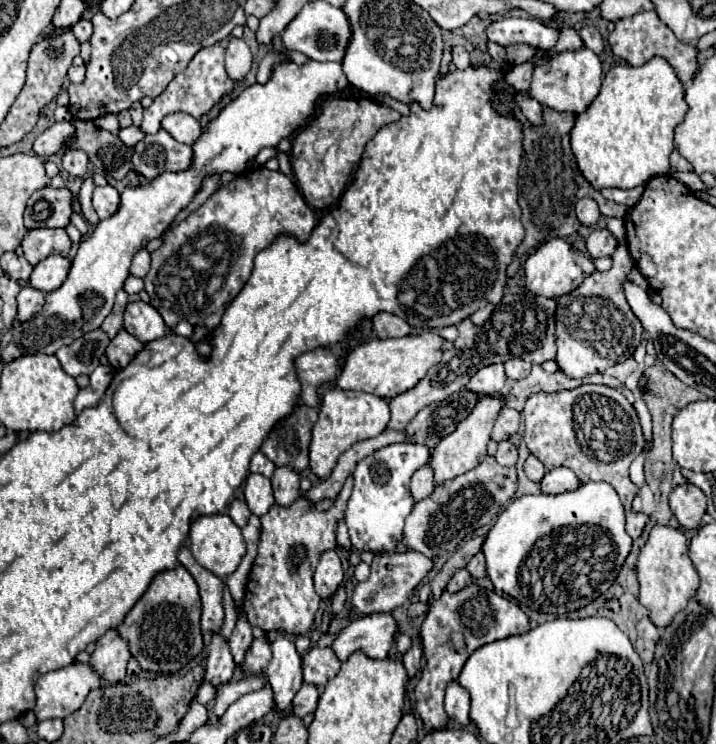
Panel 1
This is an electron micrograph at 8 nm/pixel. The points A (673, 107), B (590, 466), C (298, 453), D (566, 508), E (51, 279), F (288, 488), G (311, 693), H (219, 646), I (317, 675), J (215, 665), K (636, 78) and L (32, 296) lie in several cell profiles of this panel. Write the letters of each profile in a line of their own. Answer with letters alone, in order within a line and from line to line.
A K
B
C
D
E
F
G
H J
I
L

